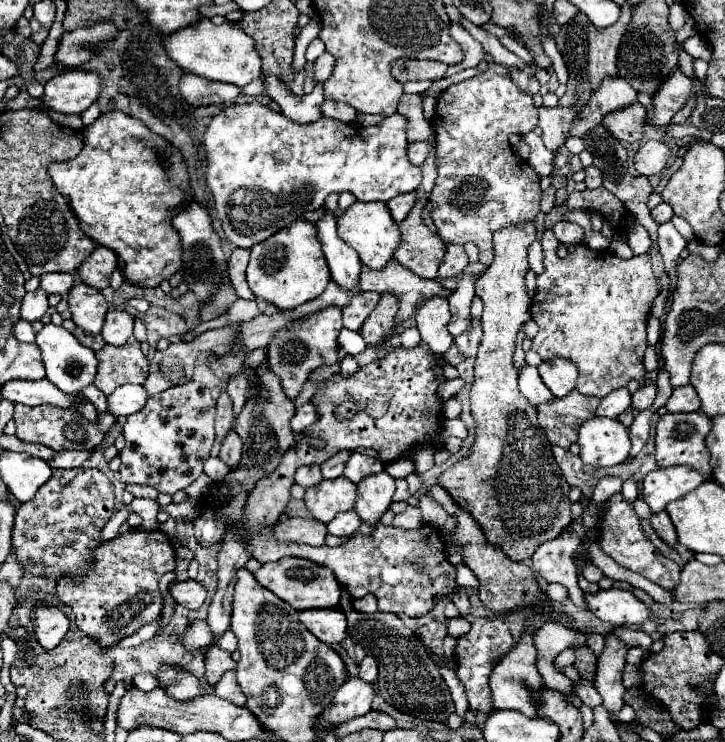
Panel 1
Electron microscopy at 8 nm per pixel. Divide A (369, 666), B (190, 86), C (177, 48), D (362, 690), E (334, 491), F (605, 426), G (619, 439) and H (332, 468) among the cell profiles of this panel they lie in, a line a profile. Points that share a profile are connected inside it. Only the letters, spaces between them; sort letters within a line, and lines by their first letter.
A
B
C
D
E
F G
H

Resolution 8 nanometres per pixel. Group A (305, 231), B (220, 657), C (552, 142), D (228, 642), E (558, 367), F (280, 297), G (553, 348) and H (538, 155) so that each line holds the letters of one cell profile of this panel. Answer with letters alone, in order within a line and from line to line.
A F
B
C
D
E
G
H

